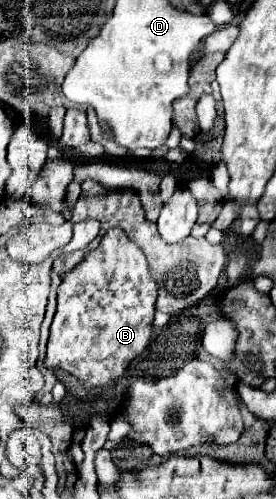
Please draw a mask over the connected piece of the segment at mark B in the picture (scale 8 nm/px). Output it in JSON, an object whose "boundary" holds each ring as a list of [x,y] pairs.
{"boundary":[[[108,229],[100,245],[90,251],[82,259],[82,263],[78,263],[70,273],[62,277],[62,283],[58,287],[58,309],[50,327],[48,355],[44,361],[46,367],[52,371],[62,369],[78,377],[86,389],[102,387],[108,385],[112,379],[118,379],[120,375],[124,375],[128,363],[138,357],[150,341],[156,295],[158,287],[150,275],[144,253],[136,247],[136,243],[126,237],[122,229]]]}

